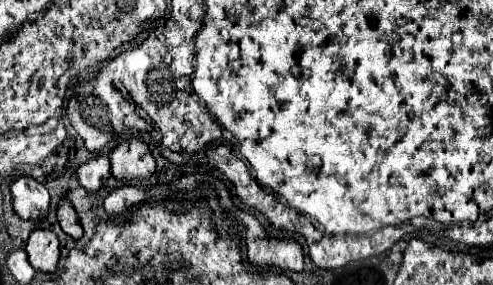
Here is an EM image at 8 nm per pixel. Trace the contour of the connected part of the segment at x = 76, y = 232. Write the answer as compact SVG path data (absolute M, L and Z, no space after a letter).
M62 198L62 202L58 204L58 222L70 238L74 238L74 240L82 238L82 226L80 226L78 214L68 198Z

